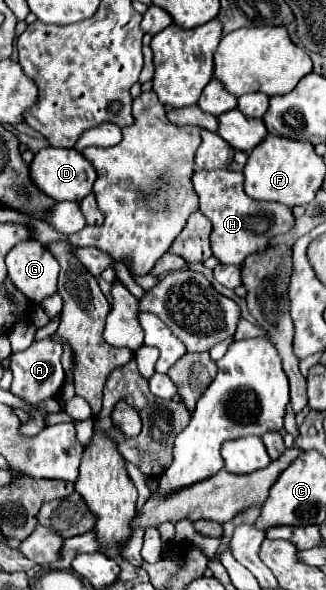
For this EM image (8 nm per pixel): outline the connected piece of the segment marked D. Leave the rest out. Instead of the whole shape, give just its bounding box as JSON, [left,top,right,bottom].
[30,147,96,201]

